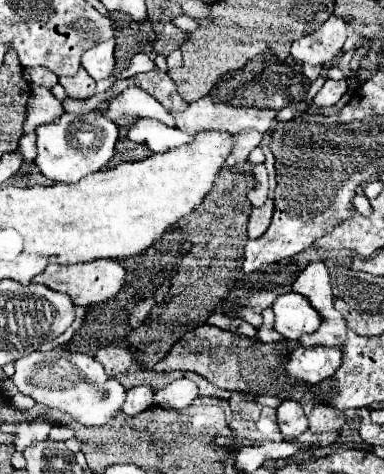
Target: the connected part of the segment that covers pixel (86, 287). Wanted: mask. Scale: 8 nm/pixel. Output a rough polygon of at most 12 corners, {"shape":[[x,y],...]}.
{"shape":[[115,260],[49,264],[31,282],[75,306],[105,302],[125,282]]}

